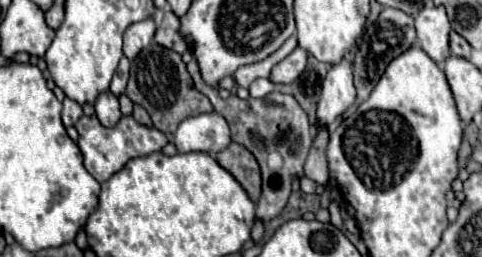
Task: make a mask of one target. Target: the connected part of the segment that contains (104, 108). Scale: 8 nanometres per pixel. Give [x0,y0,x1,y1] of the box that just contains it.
[94,91,122,127]

